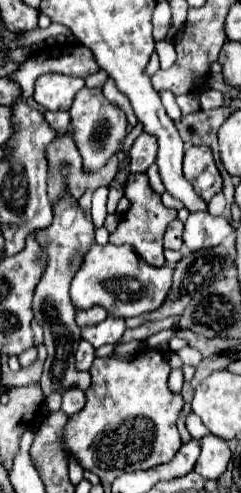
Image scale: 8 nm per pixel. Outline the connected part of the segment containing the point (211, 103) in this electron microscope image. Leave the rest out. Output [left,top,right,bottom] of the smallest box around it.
[200,89,224,110]

